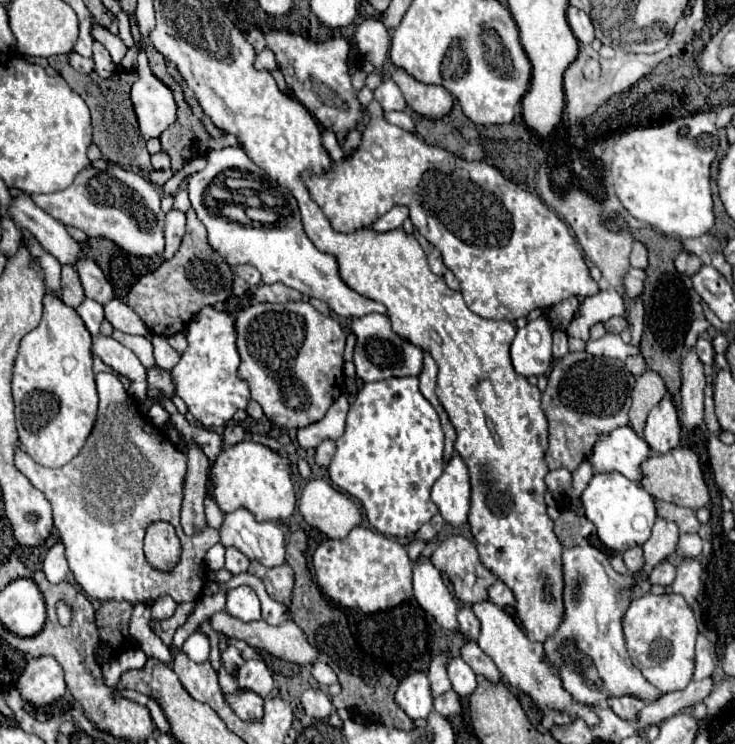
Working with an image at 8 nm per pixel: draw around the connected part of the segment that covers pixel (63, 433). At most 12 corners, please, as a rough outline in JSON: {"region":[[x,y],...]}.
{"region":[[45,295],[13,367],[17,431],[45,467],[97,415],[91,335]]}

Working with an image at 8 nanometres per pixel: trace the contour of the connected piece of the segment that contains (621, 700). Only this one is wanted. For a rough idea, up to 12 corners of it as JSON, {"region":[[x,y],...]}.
{"region":[[615,697],[607,705],[627,721],[637,721],[645,703],[633,697]]}

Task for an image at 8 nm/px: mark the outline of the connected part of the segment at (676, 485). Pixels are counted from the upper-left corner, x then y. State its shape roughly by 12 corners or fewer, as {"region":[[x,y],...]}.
{"region":[[673,449],[649,457],[641,485],[693,511],[709,503],[699,457]]}

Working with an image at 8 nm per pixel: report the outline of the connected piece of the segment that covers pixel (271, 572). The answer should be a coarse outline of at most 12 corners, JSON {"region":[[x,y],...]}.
{"region":[[251,561],[251,573],[263,579],[267,593],[289,605],[293,569]]}

